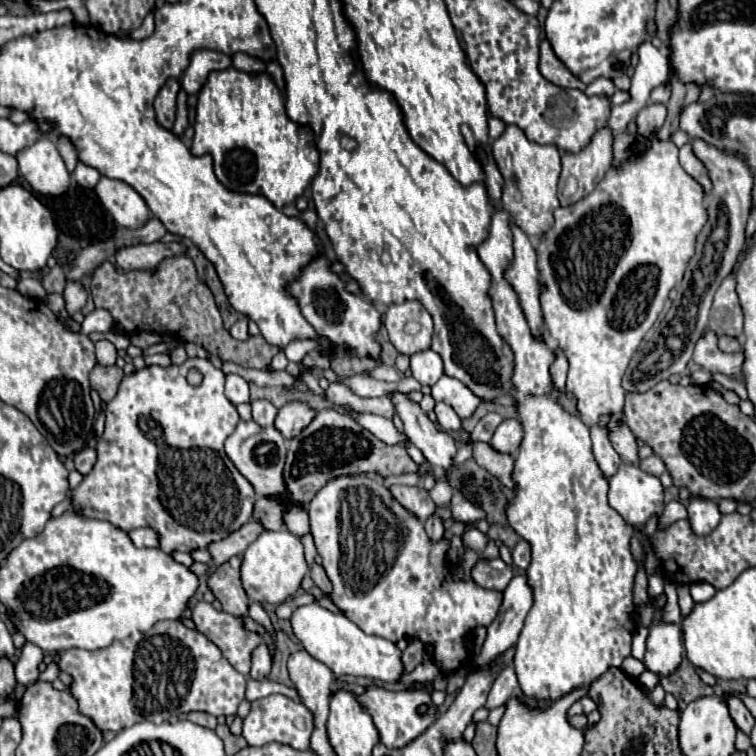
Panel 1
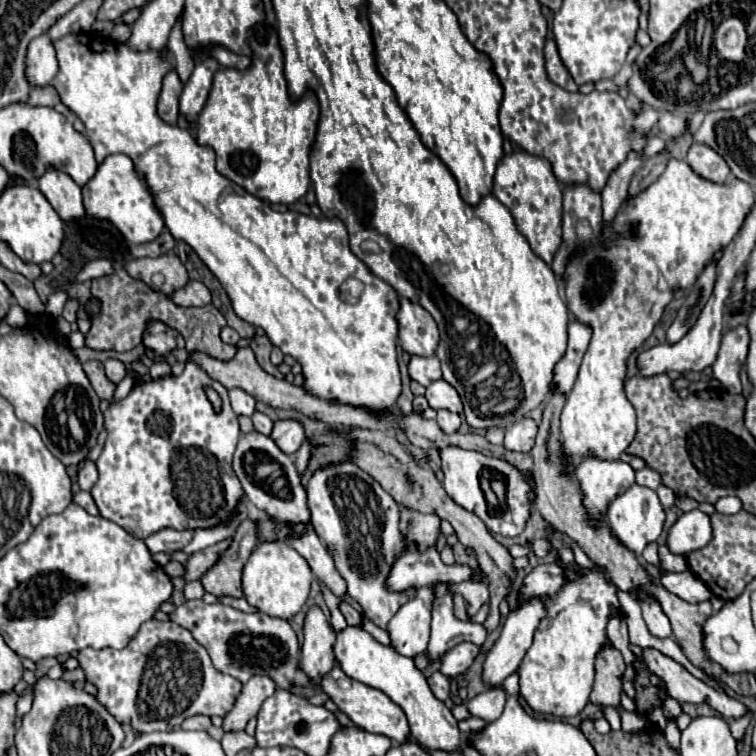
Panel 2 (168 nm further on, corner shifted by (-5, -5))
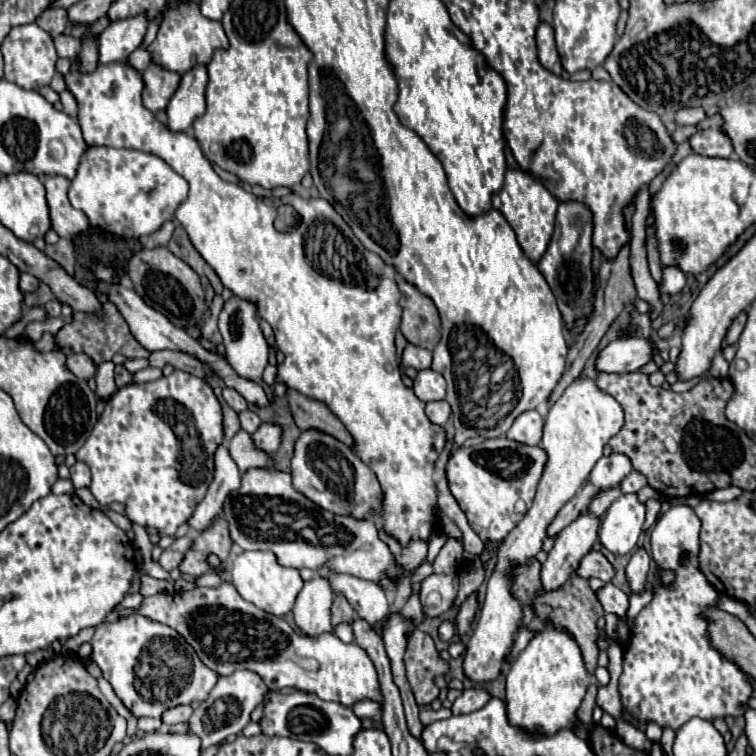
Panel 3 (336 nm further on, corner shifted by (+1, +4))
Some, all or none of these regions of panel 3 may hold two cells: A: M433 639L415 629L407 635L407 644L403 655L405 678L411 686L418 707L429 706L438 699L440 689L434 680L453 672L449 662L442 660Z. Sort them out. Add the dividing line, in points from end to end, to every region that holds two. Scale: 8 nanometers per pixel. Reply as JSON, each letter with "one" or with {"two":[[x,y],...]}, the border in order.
{"A":"one"}

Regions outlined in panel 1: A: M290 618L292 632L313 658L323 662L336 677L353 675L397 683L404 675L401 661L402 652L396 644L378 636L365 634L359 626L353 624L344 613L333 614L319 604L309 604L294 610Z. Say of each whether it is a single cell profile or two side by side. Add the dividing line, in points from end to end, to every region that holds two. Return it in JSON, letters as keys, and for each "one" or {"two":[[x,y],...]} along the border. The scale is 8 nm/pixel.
{"A":"one"}

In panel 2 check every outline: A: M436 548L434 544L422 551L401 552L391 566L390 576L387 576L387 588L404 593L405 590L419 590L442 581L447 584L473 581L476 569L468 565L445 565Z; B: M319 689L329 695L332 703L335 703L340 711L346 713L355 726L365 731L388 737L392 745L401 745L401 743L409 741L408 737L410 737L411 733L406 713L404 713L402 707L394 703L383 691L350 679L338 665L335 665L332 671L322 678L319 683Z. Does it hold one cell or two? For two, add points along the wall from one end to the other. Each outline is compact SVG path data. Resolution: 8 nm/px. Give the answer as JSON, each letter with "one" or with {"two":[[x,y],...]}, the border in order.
{"A":"one","B":"one"}

